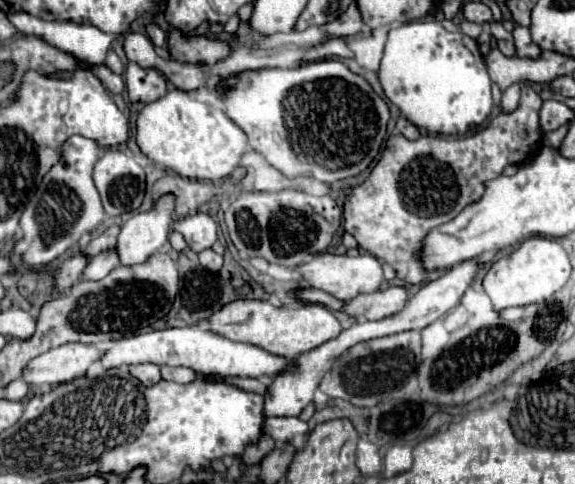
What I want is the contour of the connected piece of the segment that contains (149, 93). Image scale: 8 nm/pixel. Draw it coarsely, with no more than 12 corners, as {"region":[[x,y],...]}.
{"region":[[128,63],[124,79],[132,103],[166,93],[158,69]]}

